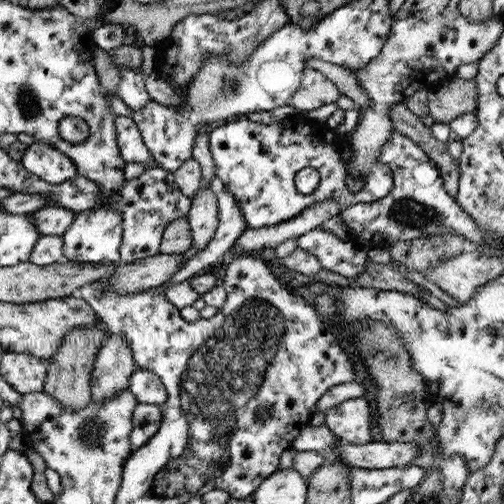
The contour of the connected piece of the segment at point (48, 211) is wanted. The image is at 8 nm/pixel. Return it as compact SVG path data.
M44 206L36 212L28 212L40 235L56 235L61 237L76 219L76 211L64 207Z

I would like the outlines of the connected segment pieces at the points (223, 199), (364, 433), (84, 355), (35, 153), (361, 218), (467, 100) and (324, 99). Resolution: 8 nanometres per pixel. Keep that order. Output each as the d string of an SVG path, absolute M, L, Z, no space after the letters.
M216 181L215 188L216 198L218 198L219 226L214 232L214 236L204 246L202 252L198 252L197 255L188 259L182 269L174 273L165 284L157 289L165 290L172 284L180 284L184 280L189 281L196 275L205 272L214 261L222 258L230 248L233 248L236 240L247 229L240 205L238 205L236 197L230 194L227 185Z
M348 398L330 408L323 420L327 428L341 441L350 445L366 445L372 442L374 414L368 400Z
M101 321L94 322L90 328L76 328L70 330L59 346L58 352L50 358L47 365L47 376L44 391L50 394L58 404L62 404L66 410L82 410L90 404L92 392L91 382L94 370L94 361L100 346L105 342L108 330Z
M34 140L27 147L21 163L31 174L50 184L62 184L77 175L76 165L68 155L42 141Z
M398 131L392 133L380 149L380 163L390 167L393 186L384 198L374 202L358 202L341 213L359 243L370 242L374 247L391 246L398 240L412 240L444 231L464 235L469 248L486 245L484 230L478 229L470 216L462 210L456 196L450 196L443 185L435 162L412 139Z
M457 76L441 82L436 90L427 92L428 110L435 122L448 123L468 112L476 112L478 94L473 80L464 81Z
M304 69L298 91L292 95L290 104L300 113L318 110L340 98L340 90L324 74L317 71Z

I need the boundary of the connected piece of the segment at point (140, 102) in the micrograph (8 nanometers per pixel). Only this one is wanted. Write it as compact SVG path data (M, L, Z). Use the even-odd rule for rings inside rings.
M120 65L116 66L116 68L119 70L117 95L133 110L140 110L151 99L145 89L144 75L138 73L134 68L126 68Z

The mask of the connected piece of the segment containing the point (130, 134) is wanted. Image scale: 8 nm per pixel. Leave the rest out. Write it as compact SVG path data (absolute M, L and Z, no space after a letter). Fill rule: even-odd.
M128 116L115 117L115 124L116 132L118 132L116 133L118 150L125 162L127 164L136 162L136 164L142 164L146 169L158 167L158 161L154 159L154 155L144 144L140 130L132 118L128 118Z

